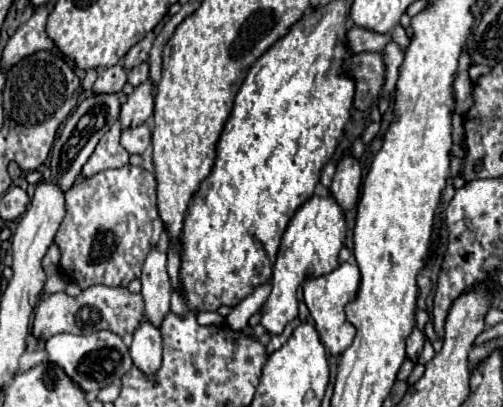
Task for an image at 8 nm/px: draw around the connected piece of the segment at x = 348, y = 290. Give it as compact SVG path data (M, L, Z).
M351 262L339 264L331 274L311 276L311 280L303 282L305 304L315 320L315 328L321 336L321 342L325 344L327 352L333 356L343 354L355 338L355 328L353 328L353 324L347 322L347 316L345 316L345 304L355 298L357 288L359 288L359 268L355 268L355 264L351 264Z

